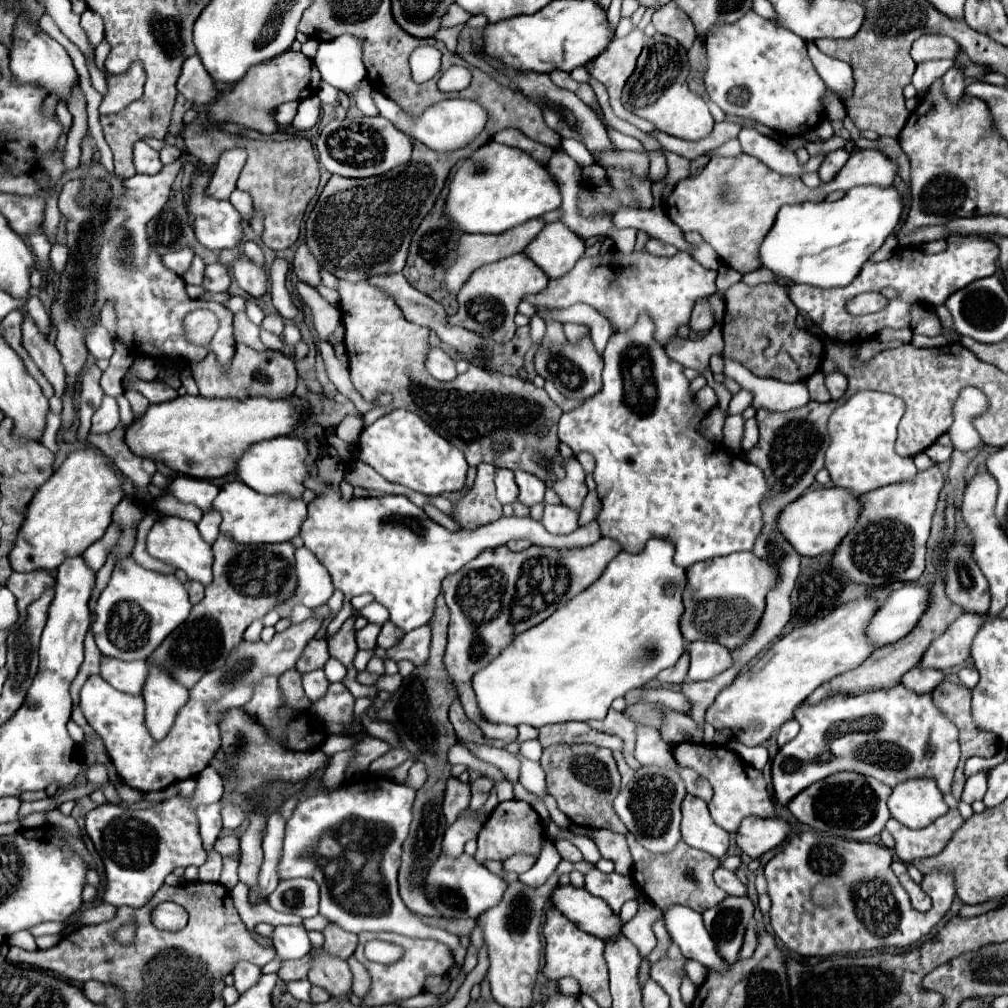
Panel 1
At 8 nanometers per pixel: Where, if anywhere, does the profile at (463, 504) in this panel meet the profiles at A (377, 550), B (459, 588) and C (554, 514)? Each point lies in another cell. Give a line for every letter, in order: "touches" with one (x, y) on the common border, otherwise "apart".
A: touches (482, 525)
B: apart
C: apart

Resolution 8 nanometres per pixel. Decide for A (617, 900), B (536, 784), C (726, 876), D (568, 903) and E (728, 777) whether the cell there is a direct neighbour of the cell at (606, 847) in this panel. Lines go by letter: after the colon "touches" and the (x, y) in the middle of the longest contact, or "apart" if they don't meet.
A: touches (620, 873)
B: apart
C: apart
D: apart
E: apart

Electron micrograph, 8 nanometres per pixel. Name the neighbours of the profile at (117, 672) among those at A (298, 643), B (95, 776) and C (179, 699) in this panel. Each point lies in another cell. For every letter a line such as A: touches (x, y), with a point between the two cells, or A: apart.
A: touches (116, 688)
B: apart
C: touches (145, 681)

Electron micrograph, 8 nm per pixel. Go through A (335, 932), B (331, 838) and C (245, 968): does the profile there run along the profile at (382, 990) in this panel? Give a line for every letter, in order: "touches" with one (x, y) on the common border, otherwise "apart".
A: touches (356, 945)
B: touches (414, 937)
C: apart

